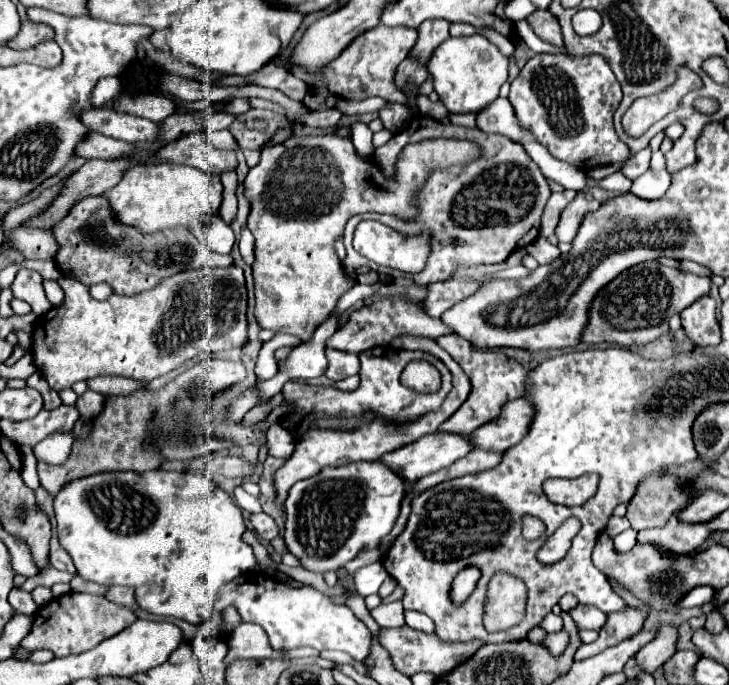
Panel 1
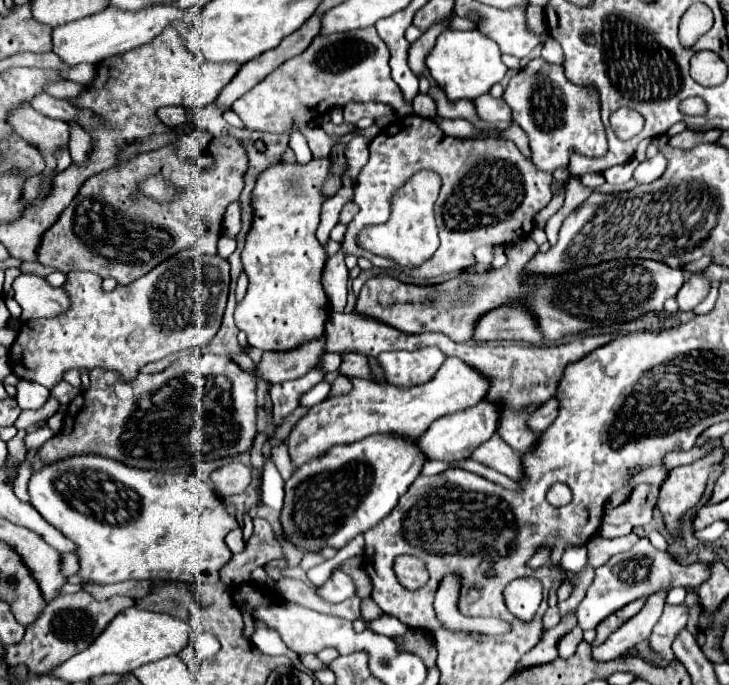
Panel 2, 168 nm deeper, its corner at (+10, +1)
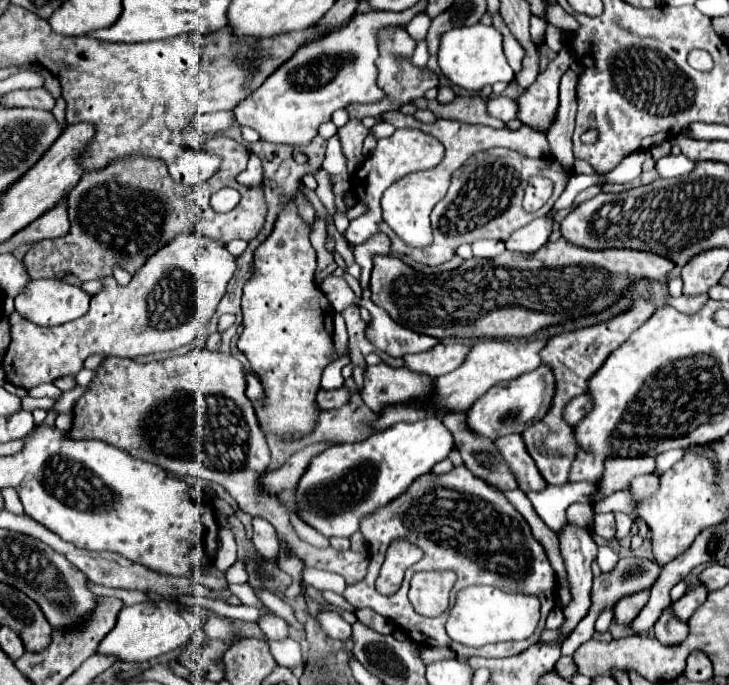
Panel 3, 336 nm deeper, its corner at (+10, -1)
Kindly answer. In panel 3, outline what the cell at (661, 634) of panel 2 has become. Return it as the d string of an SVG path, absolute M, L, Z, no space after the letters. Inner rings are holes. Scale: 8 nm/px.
M697 585L689 589L679 601L673 603L673 611L677 613L677 617L681 617L681 621L687 621L693 615L693 611L707 599L707 593L709 591L705 589L705 585Z

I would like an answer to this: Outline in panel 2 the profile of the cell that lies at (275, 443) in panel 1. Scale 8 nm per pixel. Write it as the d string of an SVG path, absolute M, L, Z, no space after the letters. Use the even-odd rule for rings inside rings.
M281 443L279 447L277 445L273 445L271 447L271 451L269 451L269 457L271 457L271 461L275 463L275 467L279 469L279 473L281 473L281 477L287 481L289 477L291 477L291 467L289 467L289 453L287 453L287 445L285 443Z

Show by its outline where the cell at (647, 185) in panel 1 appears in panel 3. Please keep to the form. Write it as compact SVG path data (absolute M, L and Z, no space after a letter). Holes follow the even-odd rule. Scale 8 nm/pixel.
M665 155L657 161L657 171L661 177L679 177L689 175L695 169L695 161L685 155Z

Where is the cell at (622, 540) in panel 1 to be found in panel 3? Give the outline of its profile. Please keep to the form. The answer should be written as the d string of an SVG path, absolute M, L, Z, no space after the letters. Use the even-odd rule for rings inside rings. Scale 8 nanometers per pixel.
M615 513L615 523L617 523L617 539L629 535L633 523L631 523L631 519L629 519L627 515L623 515L623 513Z

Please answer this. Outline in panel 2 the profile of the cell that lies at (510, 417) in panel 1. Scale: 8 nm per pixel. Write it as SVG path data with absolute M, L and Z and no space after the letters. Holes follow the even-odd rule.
M549 399L527 417L527 427L533 433L541 433L555 417L557 417L557 399Z

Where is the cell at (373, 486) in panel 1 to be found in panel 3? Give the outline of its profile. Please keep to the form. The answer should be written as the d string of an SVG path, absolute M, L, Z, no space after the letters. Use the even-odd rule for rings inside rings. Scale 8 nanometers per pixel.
M435 417L415 423L395 423L365 441L333 445L329 451L317 455L301 477L293 501L301 519L325 537L351 537L359 531L361 517L401 495L413 479L429 473L451 449L453 435Z

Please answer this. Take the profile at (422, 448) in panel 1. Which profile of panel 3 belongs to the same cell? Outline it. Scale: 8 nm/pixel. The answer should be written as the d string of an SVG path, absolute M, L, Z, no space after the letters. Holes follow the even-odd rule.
M539 365L531 373L523 373L517 379L501 381L491 387L471 409L469 409L469 425L477 429L477 433L485 433L485 437L503 437L511 433L523 433L531 423L541 421L555 397L555 377L549 365Z

